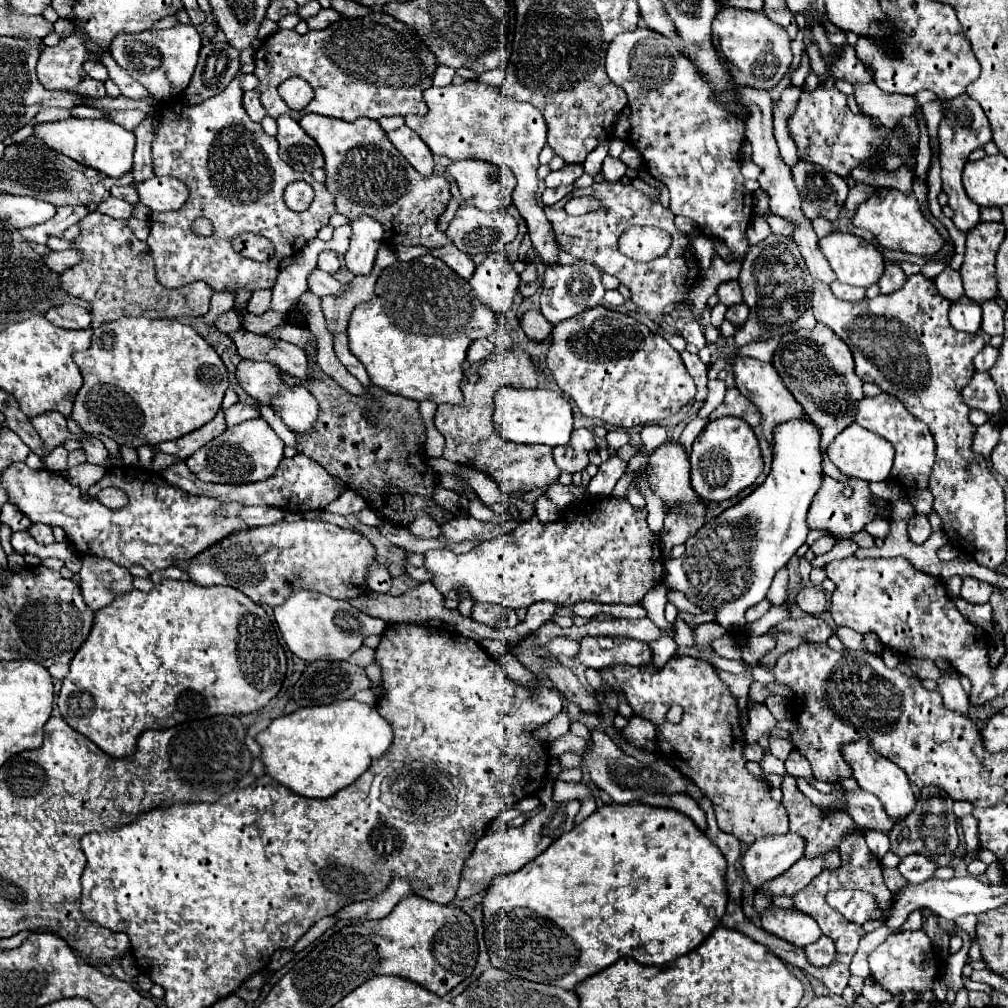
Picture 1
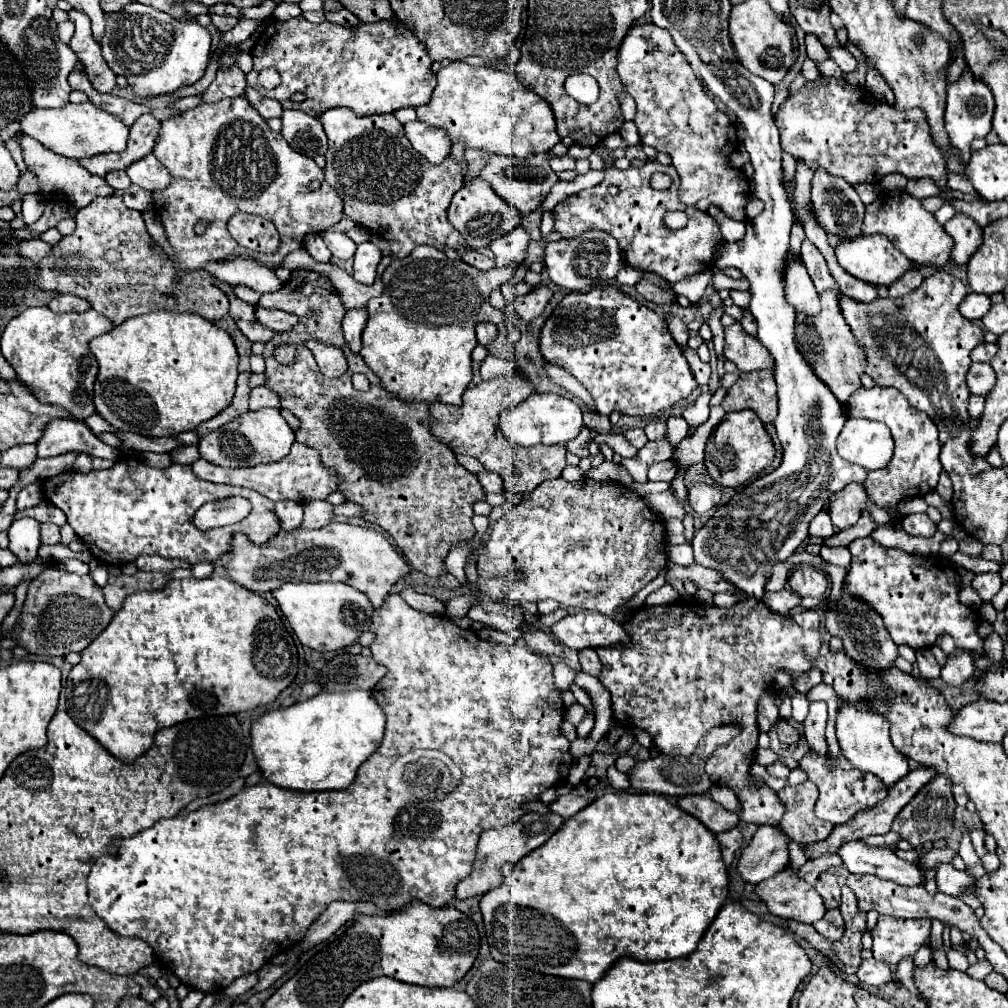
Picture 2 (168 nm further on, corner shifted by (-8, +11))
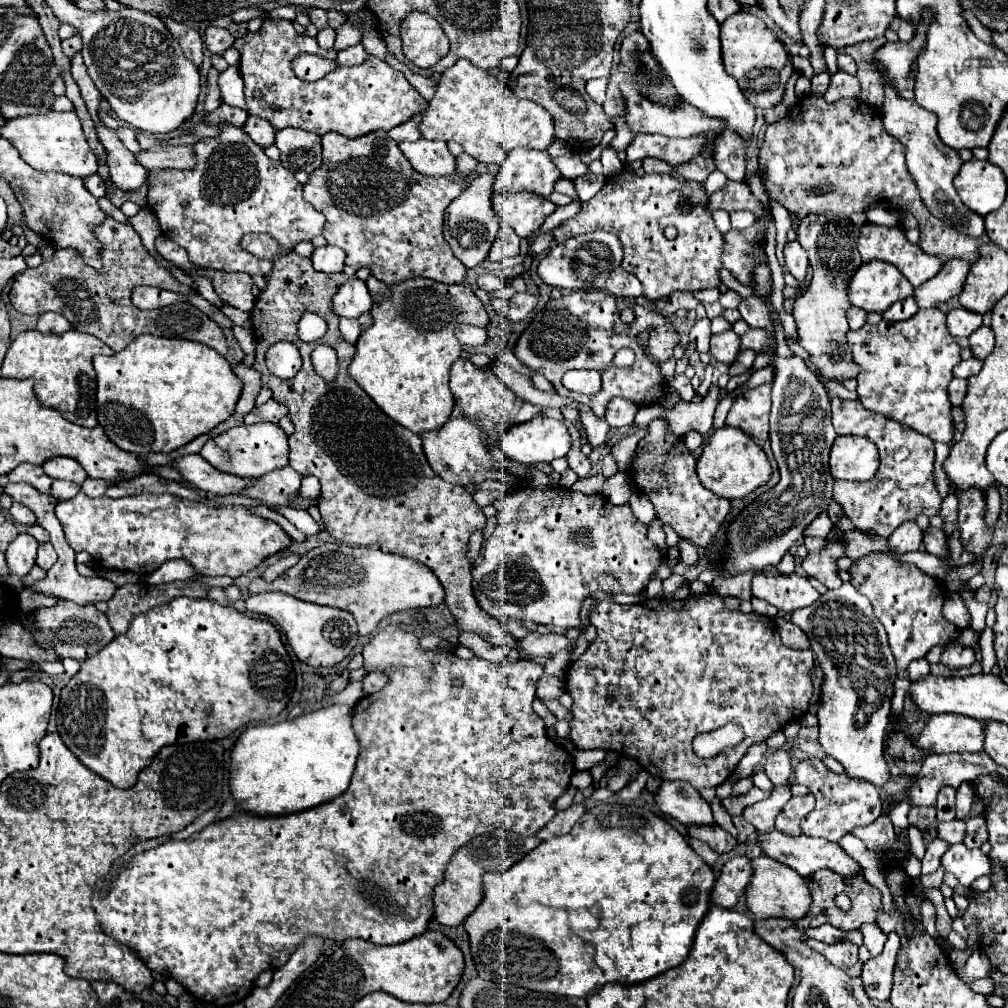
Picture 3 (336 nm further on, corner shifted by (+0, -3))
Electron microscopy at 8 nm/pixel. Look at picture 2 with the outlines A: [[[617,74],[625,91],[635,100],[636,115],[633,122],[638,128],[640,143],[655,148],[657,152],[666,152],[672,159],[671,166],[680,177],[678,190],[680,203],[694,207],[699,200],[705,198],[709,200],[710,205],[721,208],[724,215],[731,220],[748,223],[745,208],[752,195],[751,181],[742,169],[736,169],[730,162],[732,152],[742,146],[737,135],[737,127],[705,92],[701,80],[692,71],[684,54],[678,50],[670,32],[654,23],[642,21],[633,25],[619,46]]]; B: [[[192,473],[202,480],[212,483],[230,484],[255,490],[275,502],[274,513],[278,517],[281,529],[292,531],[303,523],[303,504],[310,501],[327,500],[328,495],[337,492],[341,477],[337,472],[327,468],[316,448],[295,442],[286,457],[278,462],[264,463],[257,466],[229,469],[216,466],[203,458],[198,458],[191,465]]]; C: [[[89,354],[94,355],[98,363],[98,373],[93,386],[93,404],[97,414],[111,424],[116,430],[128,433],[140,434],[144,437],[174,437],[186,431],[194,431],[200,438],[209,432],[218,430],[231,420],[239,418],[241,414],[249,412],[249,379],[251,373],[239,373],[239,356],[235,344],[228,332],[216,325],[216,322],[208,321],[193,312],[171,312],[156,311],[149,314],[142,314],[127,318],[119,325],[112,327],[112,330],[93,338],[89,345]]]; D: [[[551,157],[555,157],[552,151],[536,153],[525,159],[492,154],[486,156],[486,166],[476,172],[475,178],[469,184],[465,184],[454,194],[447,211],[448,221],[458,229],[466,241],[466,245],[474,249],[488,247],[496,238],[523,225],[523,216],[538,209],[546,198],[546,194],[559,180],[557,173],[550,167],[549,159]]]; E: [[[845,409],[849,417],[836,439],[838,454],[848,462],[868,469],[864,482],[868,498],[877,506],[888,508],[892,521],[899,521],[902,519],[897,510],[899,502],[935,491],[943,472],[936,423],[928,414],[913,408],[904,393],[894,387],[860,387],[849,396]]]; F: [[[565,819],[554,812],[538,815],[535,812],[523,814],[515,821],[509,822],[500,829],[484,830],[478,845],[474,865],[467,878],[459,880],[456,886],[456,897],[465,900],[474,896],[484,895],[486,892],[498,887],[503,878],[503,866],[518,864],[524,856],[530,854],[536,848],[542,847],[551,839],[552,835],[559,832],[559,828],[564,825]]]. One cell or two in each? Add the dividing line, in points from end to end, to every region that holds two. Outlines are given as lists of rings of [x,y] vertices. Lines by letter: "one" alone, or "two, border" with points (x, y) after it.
A: one
B: two, border (275, 502), (280, 499), (287, 499), (302, 505)
C: two, border (239, 373), (231, 402), (216, 415), (202, 421), (192, 430)
D: two, border (474, 178), (482, 179), (501, 199), (523, 215)
E: two, border (849, 417), (878, 420), (888, 428), (893, 439), (891, 459), (880, 469), (869, 471)
F: one

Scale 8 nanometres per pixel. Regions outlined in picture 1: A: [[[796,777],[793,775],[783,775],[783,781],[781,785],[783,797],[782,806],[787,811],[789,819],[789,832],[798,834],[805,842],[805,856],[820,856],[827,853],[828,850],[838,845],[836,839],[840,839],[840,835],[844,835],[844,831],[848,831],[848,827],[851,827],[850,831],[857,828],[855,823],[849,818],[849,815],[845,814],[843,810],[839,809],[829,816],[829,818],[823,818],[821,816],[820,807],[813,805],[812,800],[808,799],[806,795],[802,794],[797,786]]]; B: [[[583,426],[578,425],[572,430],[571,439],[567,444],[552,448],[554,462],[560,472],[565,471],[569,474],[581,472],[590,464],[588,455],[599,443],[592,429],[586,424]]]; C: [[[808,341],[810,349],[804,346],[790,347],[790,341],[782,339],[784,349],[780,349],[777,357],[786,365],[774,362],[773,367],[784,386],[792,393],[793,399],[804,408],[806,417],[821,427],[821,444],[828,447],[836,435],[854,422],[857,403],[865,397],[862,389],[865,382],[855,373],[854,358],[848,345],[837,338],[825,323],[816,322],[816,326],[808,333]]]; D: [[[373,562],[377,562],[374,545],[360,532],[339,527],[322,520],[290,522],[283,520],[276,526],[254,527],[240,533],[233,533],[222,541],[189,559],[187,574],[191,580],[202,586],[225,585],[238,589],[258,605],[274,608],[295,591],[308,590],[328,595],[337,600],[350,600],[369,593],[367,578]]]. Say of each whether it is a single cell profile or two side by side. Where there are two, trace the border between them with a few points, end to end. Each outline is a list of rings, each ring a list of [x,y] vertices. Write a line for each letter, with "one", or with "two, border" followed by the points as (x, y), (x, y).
A: one
B: one
C: one
D: one

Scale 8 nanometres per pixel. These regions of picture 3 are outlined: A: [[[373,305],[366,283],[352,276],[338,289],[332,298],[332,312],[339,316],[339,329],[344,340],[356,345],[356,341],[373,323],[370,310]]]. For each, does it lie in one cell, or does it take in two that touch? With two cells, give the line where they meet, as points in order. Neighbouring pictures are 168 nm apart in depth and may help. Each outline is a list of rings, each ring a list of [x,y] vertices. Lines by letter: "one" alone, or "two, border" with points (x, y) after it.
A: two, border (369, 312), (365, 311), (355, 317), (339, 318)

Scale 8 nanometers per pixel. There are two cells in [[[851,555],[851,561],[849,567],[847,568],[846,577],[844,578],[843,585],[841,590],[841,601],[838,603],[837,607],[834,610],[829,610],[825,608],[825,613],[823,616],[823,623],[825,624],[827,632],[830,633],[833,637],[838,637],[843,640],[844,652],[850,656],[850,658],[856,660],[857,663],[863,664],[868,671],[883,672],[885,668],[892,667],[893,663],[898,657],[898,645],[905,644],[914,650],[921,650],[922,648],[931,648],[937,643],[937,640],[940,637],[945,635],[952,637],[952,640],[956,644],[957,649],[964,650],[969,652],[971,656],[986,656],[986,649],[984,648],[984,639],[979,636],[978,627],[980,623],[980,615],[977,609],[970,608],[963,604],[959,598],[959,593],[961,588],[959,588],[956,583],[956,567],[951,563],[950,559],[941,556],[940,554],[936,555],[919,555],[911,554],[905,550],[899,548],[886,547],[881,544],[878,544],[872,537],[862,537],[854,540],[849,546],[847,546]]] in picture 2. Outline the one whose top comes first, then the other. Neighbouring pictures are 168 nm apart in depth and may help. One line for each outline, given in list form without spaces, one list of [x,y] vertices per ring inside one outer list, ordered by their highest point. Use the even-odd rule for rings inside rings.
[[[862,537],[847,546],[851,561],[847,568],[841,590],[857,600],[864,601],[882,618],[889,636],[897,645],[909,646],[914,650],[931,648],[940,637],[952,637],[957,649],[969,652],[971,656],[986,656],[984,639],[979,636],[980,615],[977,609],[963,604],[959,598],[961,588],[956,583],[956,567],[950,559],[936,555],[911,554],[899,548],[886,547],[878,544],[872,537]]]
[[[846,593],[841,595],[841,601],[834,610],[825,608],[823,623],[827,632],[833,637],[839,636],[843,640],[844,652],[857,663],[863,664],[868,671],[883,672],[885,668],[892,667],[898,657],[898,645],[889,636],[882,618],[875,609],[857,600],[857,597]]]

